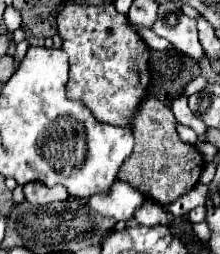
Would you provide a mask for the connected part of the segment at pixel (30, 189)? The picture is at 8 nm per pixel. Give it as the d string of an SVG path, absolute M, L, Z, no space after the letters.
M28 182L24 184L24 196L26 202L30 202L32 206L44 206L56 200L68 200L70 194L64 186L54 186L54 188L46 188L40 182Z

